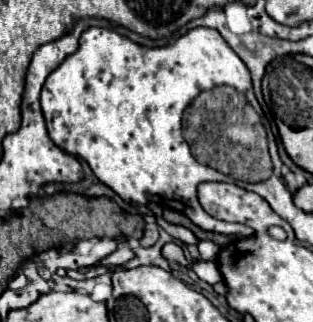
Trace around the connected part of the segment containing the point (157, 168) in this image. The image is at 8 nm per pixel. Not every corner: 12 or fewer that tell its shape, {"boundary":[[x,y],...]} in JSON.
{"boundary":[[92,26],[46,78],[48,134],[122,200],[218,234],[182,112],[228,84],[214,28],[140,46]]}

